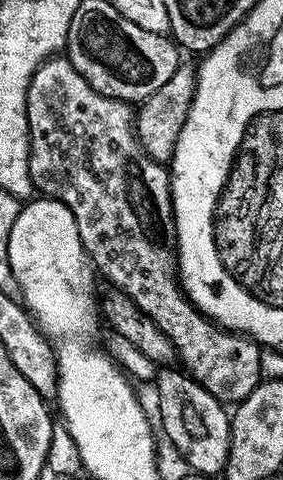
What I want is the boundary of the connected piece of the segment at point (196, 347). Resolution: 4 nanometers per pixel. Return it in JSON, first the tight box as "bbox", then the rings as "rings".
{"bbox":[27,57,264,405],"rings":[[[65,57],[46,59],[36,69],[27,91],[27,115],[31,139],[30,175],[33,190],[41,193],[45,198],[60,201],[64,205],[68,205],[68,209],[72,209],[72,217],[76,217],[76,229],[80,229],[80,241],[84,245],[87,255],[90,256],[90,261],[96,268],[97,274],[101,278],[103,275],[110,282],[110,285],[128,295],[133,303],[168,336],[172,341],[180,363],[182,359],[183,364],[181,363],[181,366],[185,368],[191,379],[199,383],[223,405],[243,403],[248,397],[248,393],[252,393],[252,389],[256,389],[258,384],[263,382],[264,376],[260,369],[260,357],[262,356],[263,348],[245,334],[228,331],[225,327],[220,327],[217,323],[207,319],[194,306],[192,300],[186,296],[186,292],[182,290],[178,277],[178,256],[176,254],[176,236],[174,234],[174,199],[170,195],[170,172],[163,164],[152,161],[152,157],[148,157],[145,149],[138,143],[138,136],[134,134],[135,114],[135,108],[131,104],[96,93],[96,89],[92,89],[92,85],[88,85],[88,81],[84,81],[84,77],[80,77],[80,73],[76,73],[76,69],[69,59]]]}

